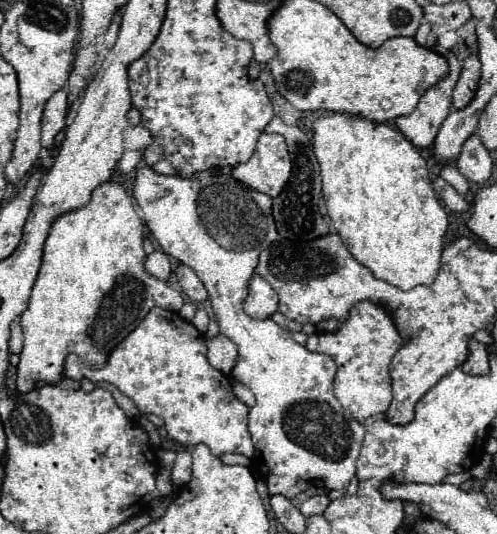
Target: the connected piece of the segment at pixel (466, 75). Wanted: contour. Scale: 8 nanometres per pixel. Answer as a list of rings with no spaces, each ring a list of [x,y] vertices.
[[[471,55],[461,63],[461,73],[459,73],[459,79],[453,89],[453,107],[455,109],[465,107],[473,99],[473,93],[475,93],[477,81],[479,81],[479,67],[481,67],[481,63],[479,63],[477,55]]]

